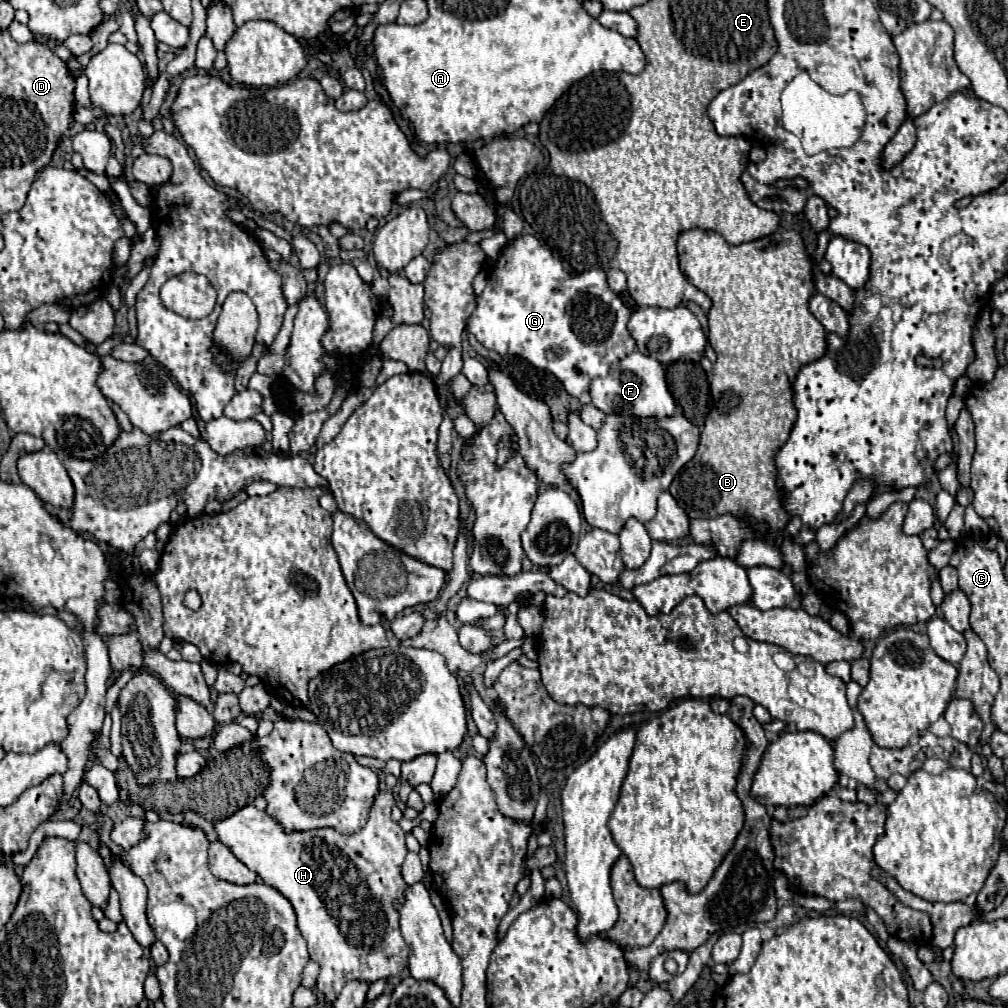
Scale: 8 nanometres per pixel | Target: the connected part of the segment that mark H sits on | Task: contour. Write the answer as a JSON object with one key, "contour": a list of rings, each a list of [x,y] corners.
{"contour":[[[380,792],[372,804],[366,826],[352,836],[344,836],[332,828],[286,834],[274,818],[250,804],[236,810],[236,814],[228,818],[214,822],[214,832],[218,840],[228,846],[232,854],[252,872],[256,872],[268,886],[274,886],[292,902],[298,916],[298,928],[308,944],[310,958],[322,968],[316,986],[326,1000],[336,1000],[346,982],[376,982],[380,978],[396,978],[408,964],[408,946],[400,934],[396,910],[406,890],[400,866],[408,854],[408,848],[406,834],[390,818],[392,806],[394,796],[388,792]]]}

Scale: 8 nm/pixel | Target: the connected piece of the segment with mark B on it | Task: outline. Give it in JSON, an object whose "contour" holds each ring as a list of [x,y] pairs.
{"contour":[[[700,228],[680,234],[678,256],[680,268],[688,282],[712,298],[712,308],[708,312],[708,340],[710,346],[716,350],[718,360],[712,368],[710,380],[714,408],[706,418],[696,456],[680,472],[680,484],[676,480],[676,500],[692,520],[734,514],[768,522],[768,526],[782,534],[778,538],[778,548],[784,562],[794,568],[790,576],[794,588],[802,596],[810,594],[812,586],[806,580],[806,558],[802,546],[786,534],[790,514],[786,512],[782,494],[776,486],[774,456],[786,444],[790,430],[796,422],[792,382],[802,366],[822,358],[826,352],[828,332],[808,310],[808,302],[812,294],[816,294],[816,286],[812,282],[812,258],[806,254],[804,240],[796,230],[778,230],[772,236],[732,246],[718,232]]]}

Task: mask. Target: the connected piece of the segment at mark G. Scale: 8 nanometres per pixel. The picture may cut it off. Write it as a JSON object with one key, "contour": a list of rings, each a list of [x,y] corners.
{"contour":[[[520,234],[508,242],[498,258],[488,286],[478,296],[478,306],[468,318],[466,330],[474,334],[484,348],[498,352],[500,356],[518,356],[536,368],[552,372],[564,384],[566,392],[578,398],[582,392],[588,392],[592,378],[608,374],[608,368],[616,358],[614,350],[630,336],[626,328],[630,314],[632,310],[624,306],[620,296],[610,290],[603,269],[593,268],[578,276],[571,276],[560,260],[556,260],[552,252],[532,234]]]}

